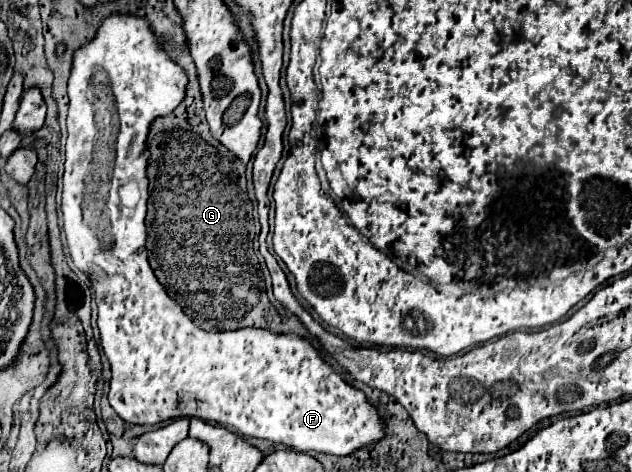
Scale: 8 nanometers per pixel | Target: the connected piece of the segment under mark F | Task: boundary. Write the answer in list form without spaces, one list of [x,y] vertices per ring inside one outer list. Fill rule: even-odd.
[[[109,16],[103,20],[103,24],[99,26],[99,32],[95,36],[95,40],[91,40],[91,44],[85,44],[83,48],[79,48],[79,52],[75,52],[75,64],[73,64],[73,72],[69,78],[69,116],[67,116],[67,144],[65,144],[65,174],[63,174],[63,194],[61,194],[61,210],[63,214],[63,232],[67,238],[67,246],[69,246],[69,254],[73,264],[89,278],[93,290],[95,290],[95,298],[97,298],[97,308],[99,308],[99,318],[97,318],[97,326],[101,332],[101,348],[111,364],[111,382],[109,382],[109,404],[111,408],[129,424],[159,424],[159,422],[139,422],[139,420],[171,420],[171,418],[201,418],[207,422],[217,422],[223,424],[225,428],[229,428],[235,434],[241,434],[243,438],[267,438],[271,442],[281,442],[287,444],[291,448],[297,448],[299,452],[325,452],[325,454],[335,454],[335,456],[347,456],[351,452],[355,452],[361,446],[369,446],[371,442],[377,442],[383,438],[383,420],[377,414],[377,410],[367,402],[365,394],[361,390],[351,388],[349,384],[343,382],[343,378],[339,374],[335,374],[321,358],[319,352],[303,338],[295,336],[295,334],[271,334],[267,330],[257,330],[257,328],[243,328],[243,330],[227,330],[227,332],[205,332],[199,326],[195,326],[185,314],[183,310],[163,292],[161,284],[155,280],[155,274],[151,272],[151,266],[147,262],[147,252],[145,252],[145,240],[147,240],[147,230],[145,230],[145,212],[147,212],[147,176],[145,176],[145,168],[147,168],[147,148],[145,148],[145,138],[149,132],[149,124],[155,116],[167,114],[173,108],[177,108],[179,100],[183,100],[185,96],[185,86],[187,86],[187,78],[185,72],[173,64],[173,60],[169,60],[169,56],[159,50],[157,46],[157,38],[153,36],[153,32],[149,30],[147,20],[141,18],[133,18],[133,16]],[[129,182],[137,182],[141,188],[141,200],[139,204],[129,210],[119,202],[119,186],[129,184]],[[103,242],[111,242],[109,248],[103,246]]]

